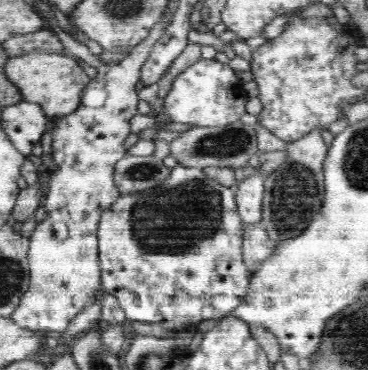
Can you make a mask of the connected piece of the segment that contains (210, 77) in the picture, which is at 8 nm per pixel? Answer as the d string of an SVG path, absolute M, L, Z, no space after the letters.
M222 57L199 59L175 78L164 98L164 113L157 117L162 124L182 123L192 127L224 127L240 120L249 96L236 73Z

